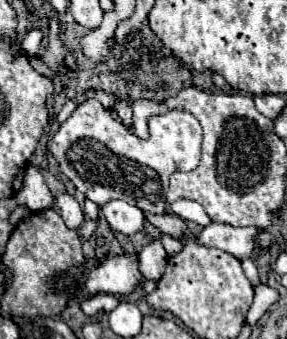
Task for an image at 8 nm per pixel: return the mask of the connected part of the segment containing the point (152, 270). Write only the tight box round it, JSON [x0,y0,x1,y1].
[139,240,167,282]

